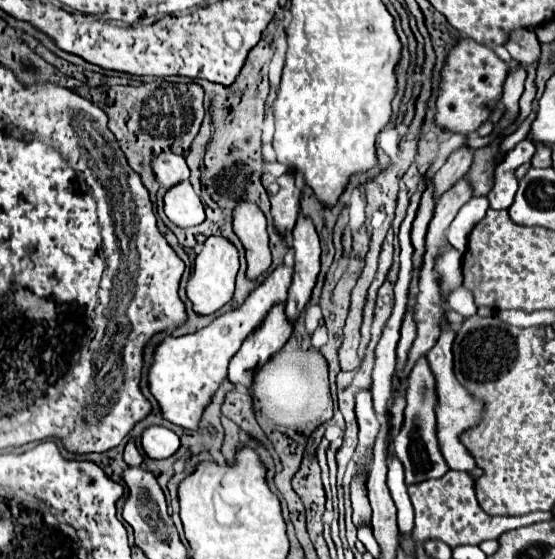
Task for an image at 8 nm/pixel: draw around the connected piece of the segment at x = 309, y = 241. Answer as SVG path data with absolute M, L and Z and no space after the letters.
M302 214L298 216L298 222L292 230L292 248L296 252L296 266L294 280L288 290L286 316L292 324L296 324L312 296L320 272L320 240L312 220Z

